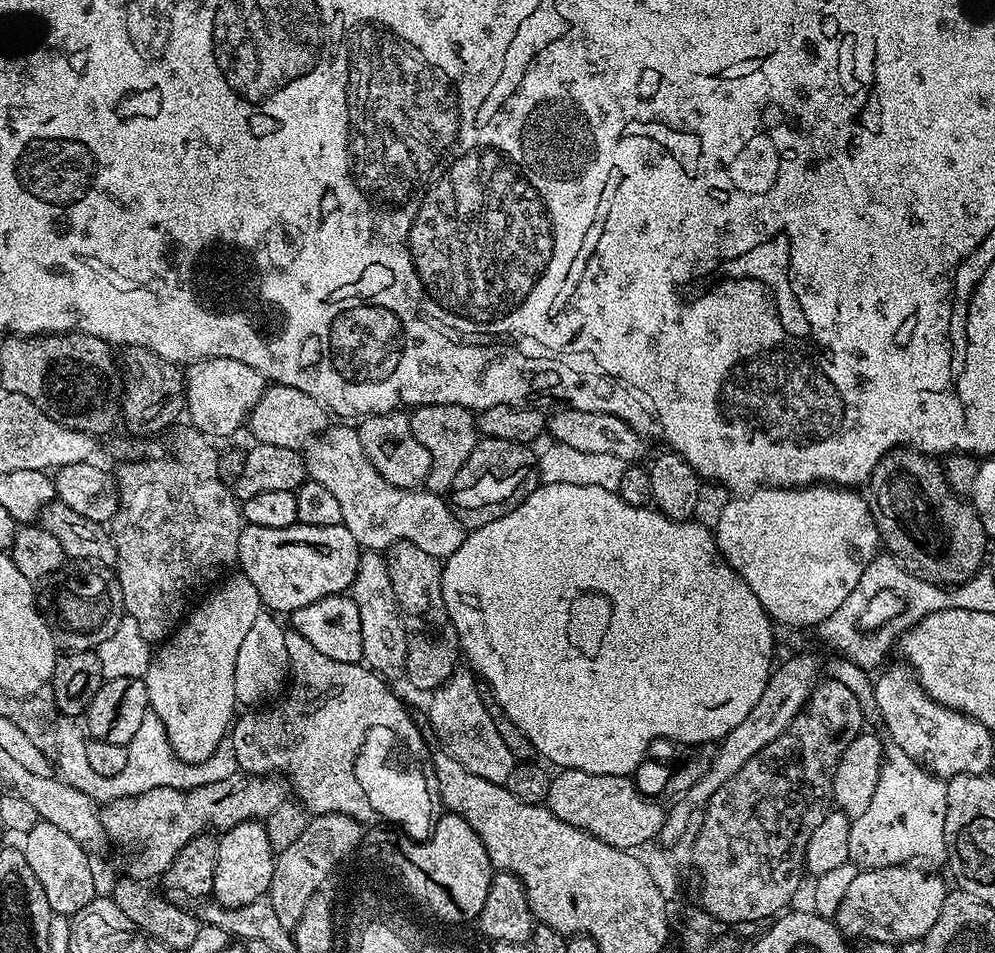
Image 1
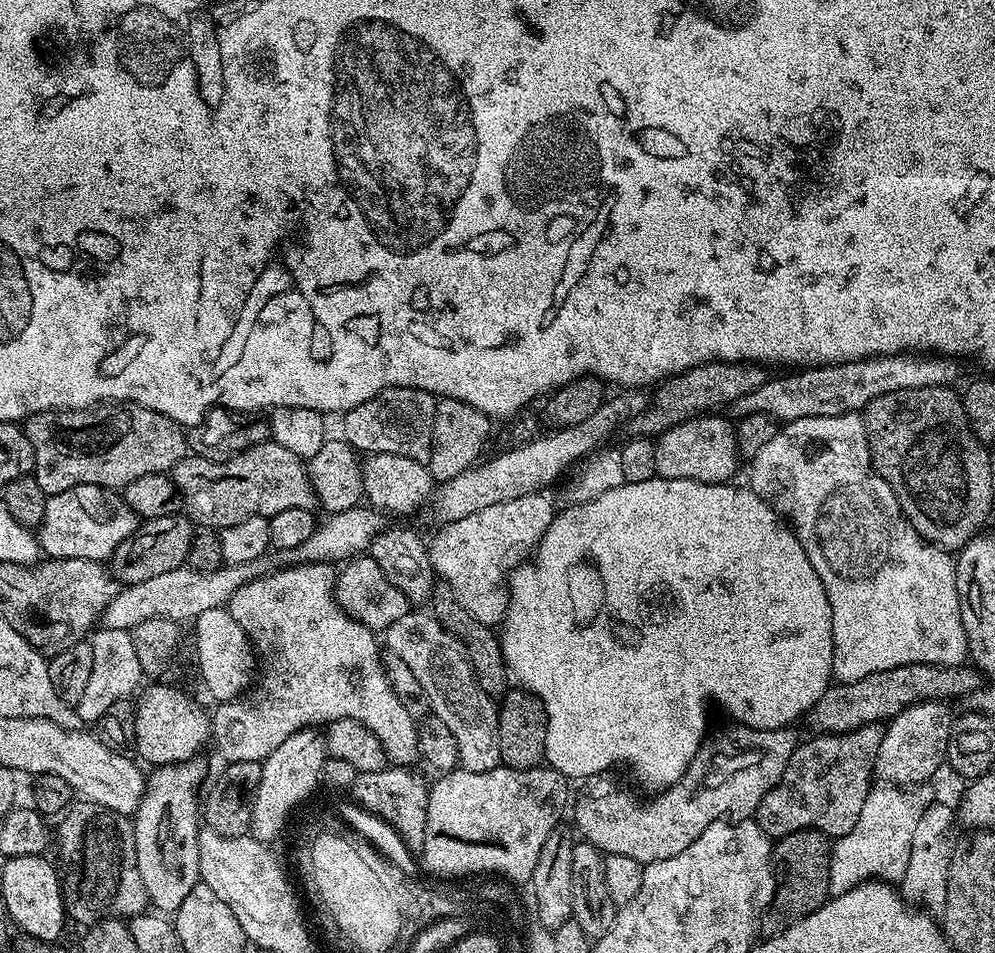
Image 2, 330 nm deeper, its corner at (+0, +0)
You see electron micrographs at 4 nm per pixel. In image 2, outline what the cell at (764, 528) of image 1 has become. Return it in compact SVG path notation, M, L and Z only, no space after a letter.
M860 412L787 421L776 431L774 438L770 438L770 442L766 442L762 450L758 450L758 454L750 462L750 468L752 468L752 473L749 474L747 483L752 492L758 494L758 498L762 498L773 510L779 512L785 521L790 522L798 542L802 542L802 550L806 550L806 558L810 558L810 566L818 570L818 578L822 578L822 586L826 586L826 598L830 598L832 637L834 638L832 674L839 683L858 682L858 678L866 678L866 674L878 674L878 670L890 670L907 664L940 664L944 668L954 668L969 659L966 630L962 626L962 614L958 602L956 566L953 557L945 549L929 544L916 533L914 526L900 509L894 490L890 490L888 483L876 473L872 466L872 455L868 449L864 418Z

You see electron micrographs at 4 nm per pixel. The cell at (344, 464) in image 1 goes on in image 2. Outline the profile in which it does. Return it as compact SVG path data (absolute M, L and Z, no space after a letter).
M535 492L522 498L510 498L510 502L498 502L498 506L486 506L486 510L477 510L466 518L441 523L436 537L430 540L428 557L432 563L432 571L443 583L450 586L450 590L454 590L458 602L462 602L462 606L466 606L466 610L470 610L470 614L474 614L478 622L496 626L503 621L508 609L508 590L502 585L513 568L529 554L535 553L537 544L552 521L554 507L552 508L546 497L547 495Z

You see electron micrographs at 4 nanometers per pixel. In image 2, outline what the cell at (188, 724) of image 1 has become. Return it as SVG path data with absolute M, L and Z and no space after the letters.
M185 762L183 764L165 764L163 766L157 767L155 769L156 772L153 774L153 776L149 775L147 777L146 783L144 785L144 797L140 800L140 805L138 806L138 810L134 814L134 823L133 823L133 832L134 832L134 838L136 839L137 844L137 862L138 862L138 871L142 876L142 881L144 881L146 886L146 894L148 895L151 907L155 909L157 913L160 914L175 914L178 910L178 906L182 906L182 898L186 898L186 894L190 894L190 890L194 890L194 886L196 884L201 883L200 879L200 833L202 831L202 808L201 805L198 803L198 796L196 800L196 784L200 784L204 780L204 772L202 769L199 768L198 765L196 765L196 762Z

